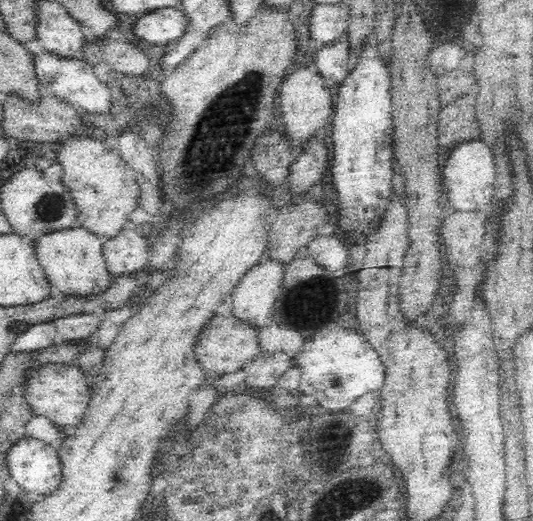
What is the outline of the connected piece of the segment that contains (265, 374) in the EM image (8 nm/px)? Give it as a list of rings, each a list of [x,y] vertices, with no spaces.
[[[276,349],[272,353],[260,352],[250,363],[247,363],[242,371],[246,374],[244,383],[250,386],[274,387],[277,380],[286,370],[294,365],[294,357],[288,355],[281,349]]]

